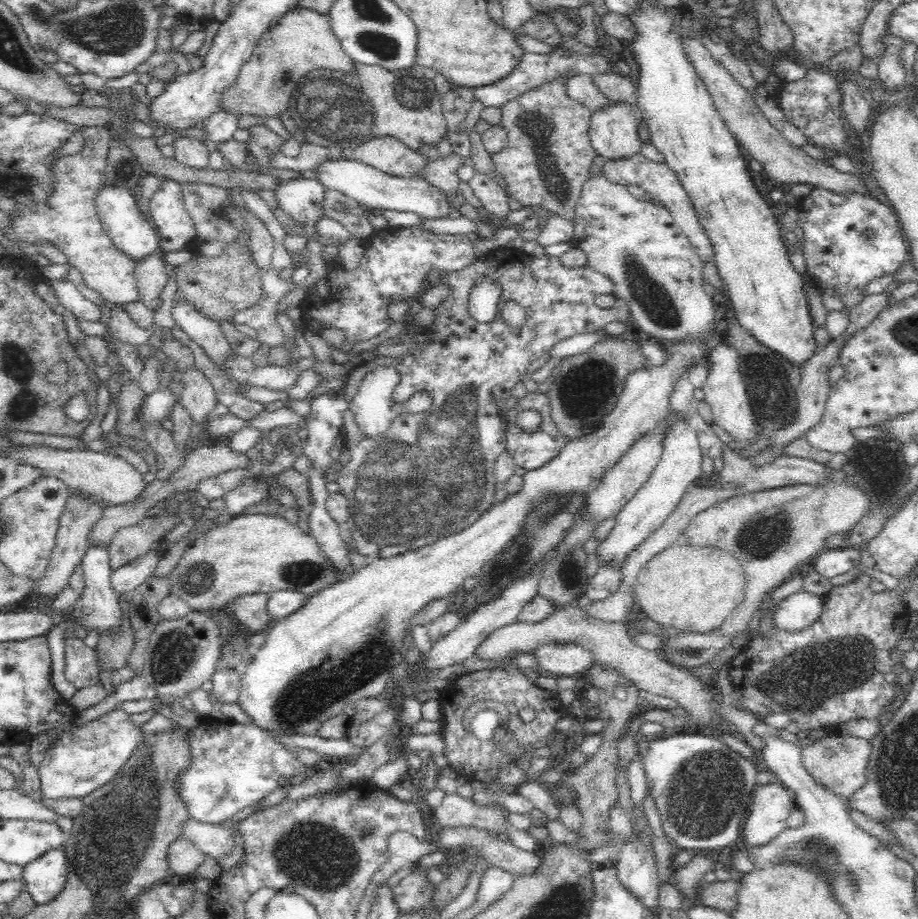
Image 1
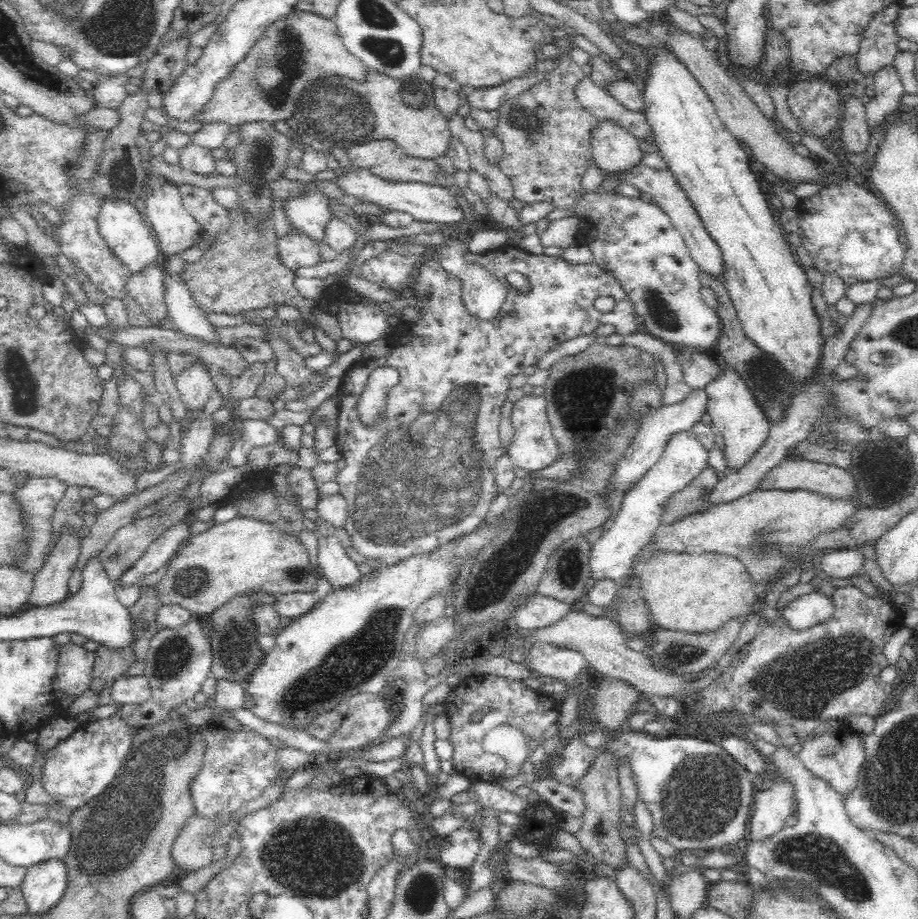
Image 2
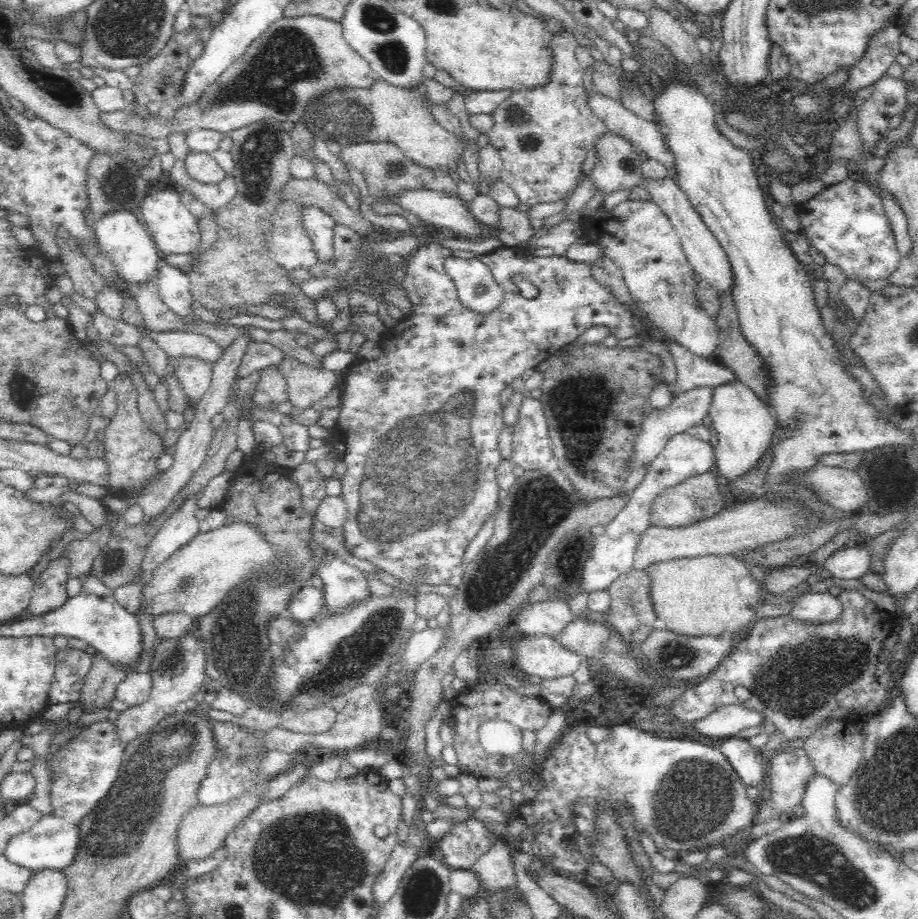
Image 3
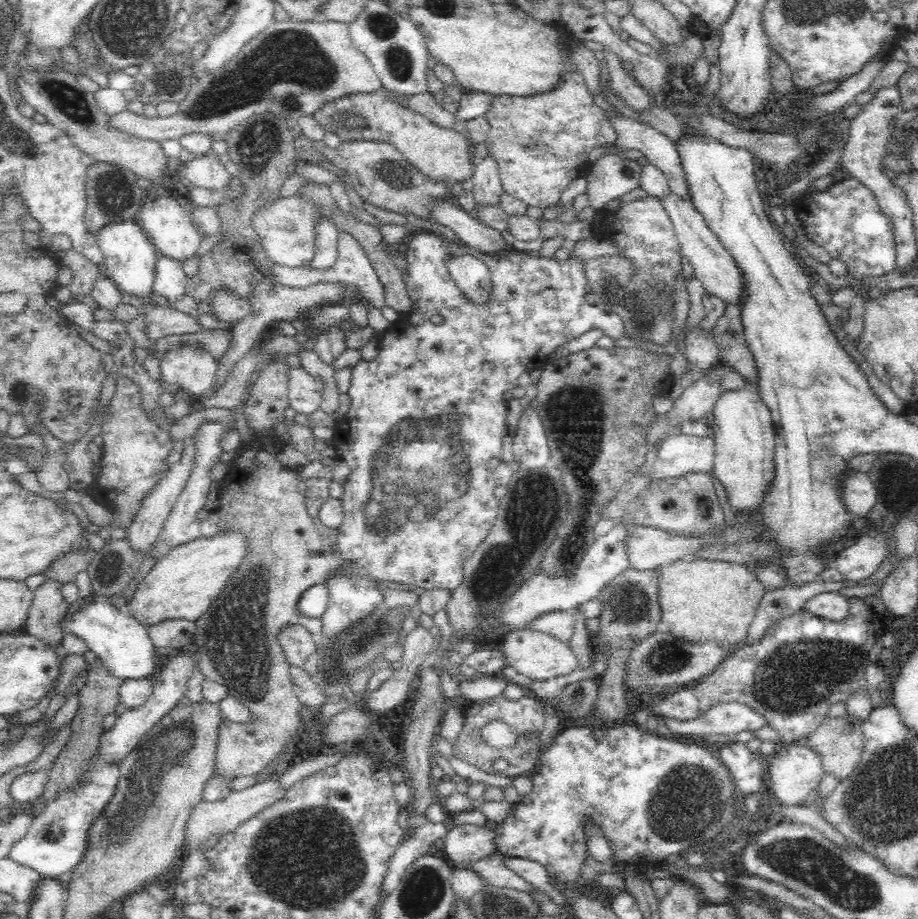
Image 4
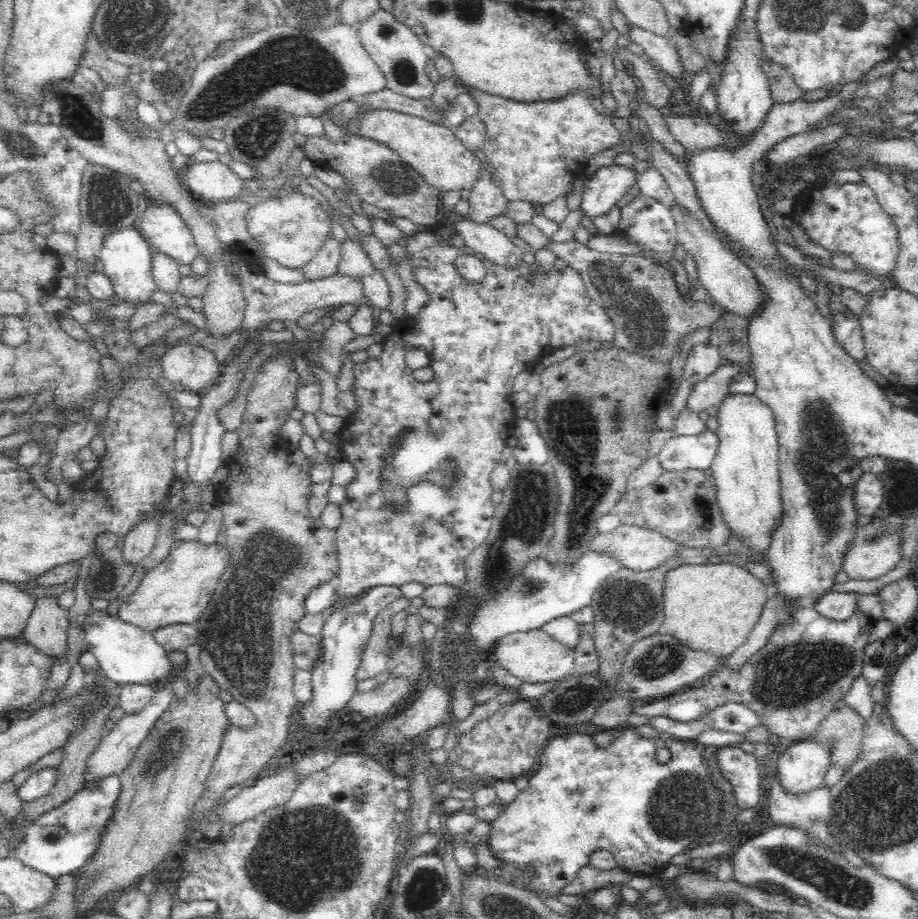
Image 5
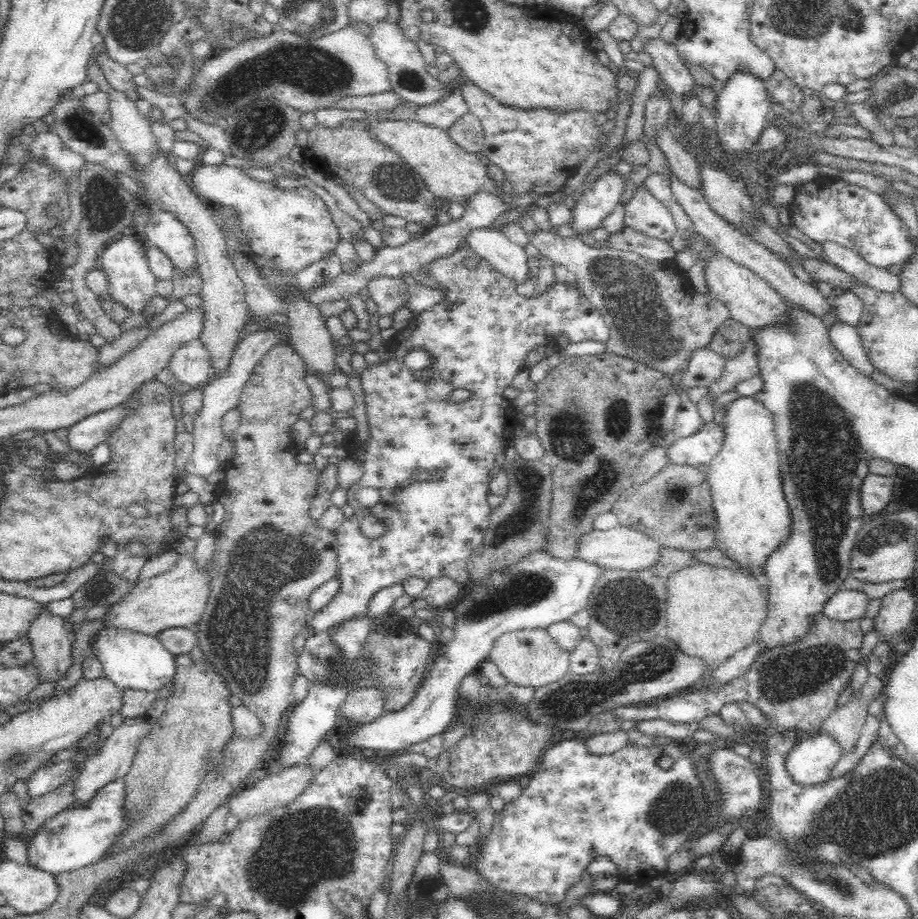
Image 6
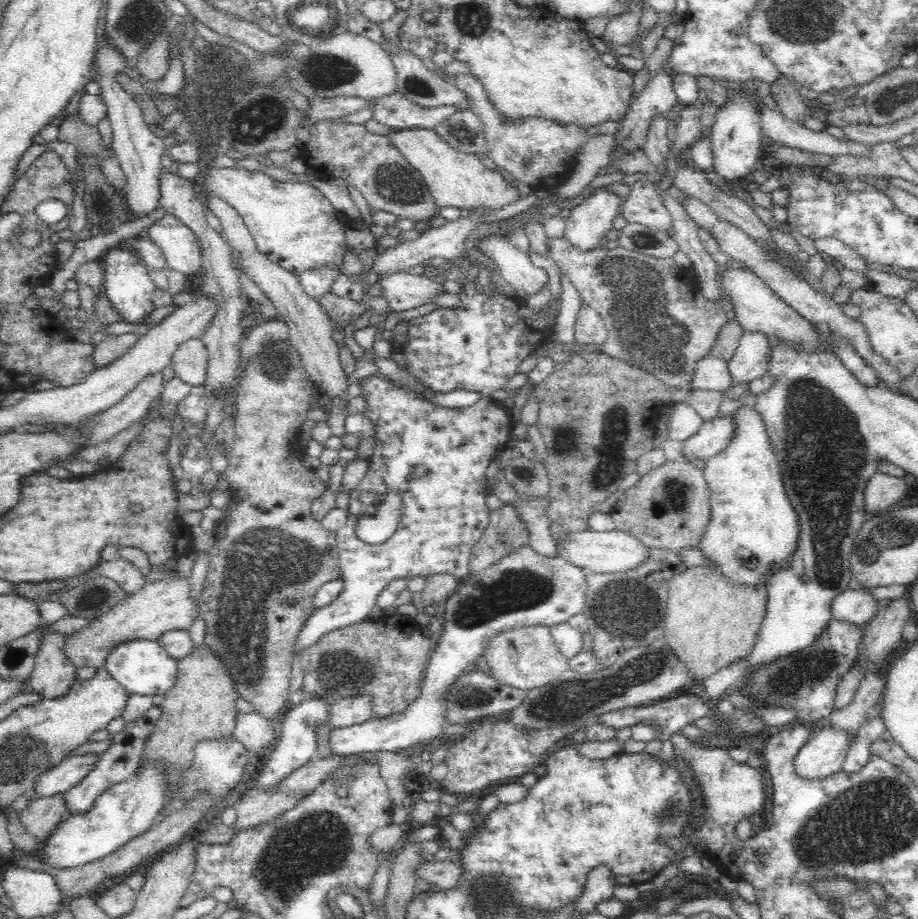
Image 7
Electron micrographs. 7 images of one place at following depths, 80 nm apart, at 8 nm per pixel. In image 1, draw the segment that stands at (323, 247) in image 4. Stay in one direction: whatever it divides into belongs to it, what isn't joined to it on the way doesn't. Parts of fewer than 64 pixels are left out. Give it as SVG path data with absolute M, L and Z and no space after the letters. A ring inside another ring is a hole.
M300 177L283 181L283 186L276 190L275 196L278 205L296 224L300 224L304 228L316 228L318 222L326 217L324 216L324 196L326 189L319 180Z

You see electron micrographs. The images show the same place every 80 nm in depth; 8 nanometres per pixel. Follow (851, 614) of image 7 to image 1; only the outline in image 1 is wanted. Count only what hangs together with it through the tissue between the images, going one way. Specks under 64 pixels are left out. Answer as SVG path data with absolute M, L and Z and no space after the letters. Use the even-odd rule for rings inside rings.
M804 590L786 596L773 609L773 626L796 632L814 624L824 612L825 596Z

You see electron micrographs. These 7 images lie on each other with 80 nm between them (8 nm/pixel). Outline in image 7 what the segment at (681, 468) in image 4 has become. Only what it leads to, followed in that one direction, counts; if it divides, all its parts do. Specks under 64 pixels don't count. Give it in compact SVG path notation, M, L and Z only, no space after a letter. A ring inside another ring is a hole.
M734 412L706 420L695 436L683 443L685 460L706 460L715 456L730 445L738 432Z

